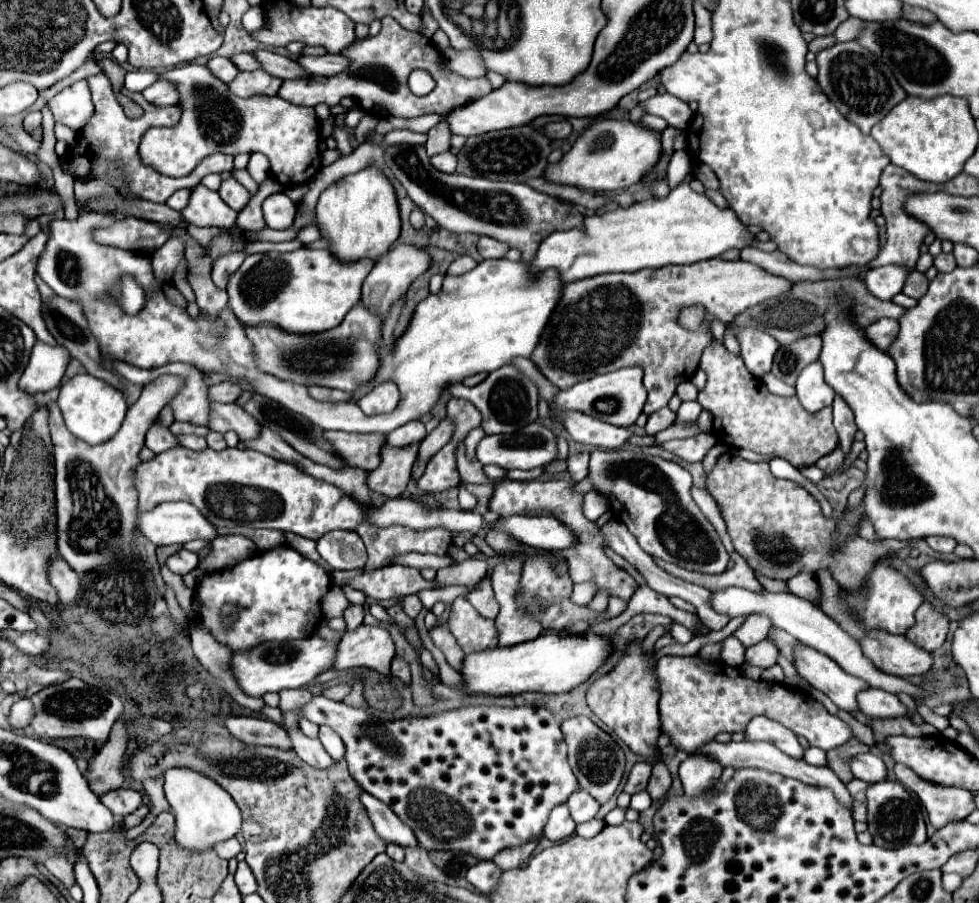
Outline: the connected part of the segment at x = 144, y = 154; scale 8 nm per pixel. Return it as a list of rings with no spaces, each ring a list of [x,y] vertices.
[[[206,65],[174,67],[158,75],[172,81],[180,93],[182,119],[174,127],[151,128],[140,143],[140,157],[156,171],[182,177],[192,173],[196,165],[212,153],[254,153],[260,151],[270,159],[272,175],[282,185],[298,185],[310,181],[320,169],[320,121],[312,107],[298,107],[280,97],[252,95],[248,99],[230,97],[230,89],[224,81],[212,75]]]

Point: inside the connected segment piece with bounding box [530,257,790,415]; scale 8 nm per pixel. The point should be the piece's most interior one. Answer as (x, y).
(603, 323)

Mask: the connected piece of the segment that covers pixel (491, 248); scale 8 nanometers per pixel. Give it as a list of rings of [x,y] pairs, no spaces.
[[[480,237],[478,241],[478,251],[484,259],[502,259],[508,253],[508,245],[504,241],[492,239],[492,237]]]

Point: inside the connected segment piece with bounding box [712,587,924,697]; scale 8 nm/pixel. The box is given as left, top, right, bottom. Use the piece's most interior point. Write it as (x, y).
(788, 612)

